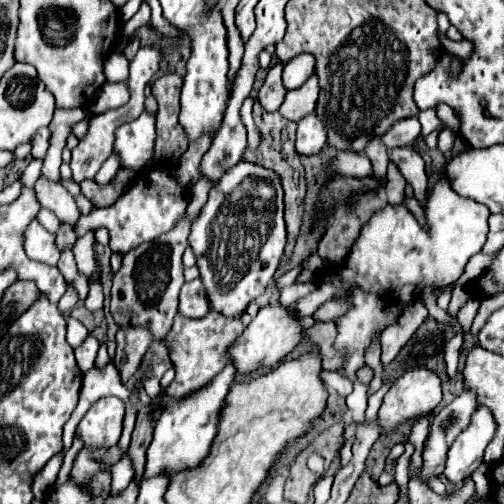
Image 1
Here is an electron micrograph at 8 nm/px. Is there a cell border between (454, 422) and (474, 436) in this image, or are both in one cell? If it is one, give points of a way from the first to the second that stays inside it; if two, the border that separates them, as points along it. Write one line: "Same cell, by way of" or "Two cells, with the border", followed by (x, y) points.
Two cells, with the border (444, 473), (450, 446), (462, 433), (462, 430), (469, 427), (470, 416), (473, 415), (474, 410), (478, 409), (479, 405)

